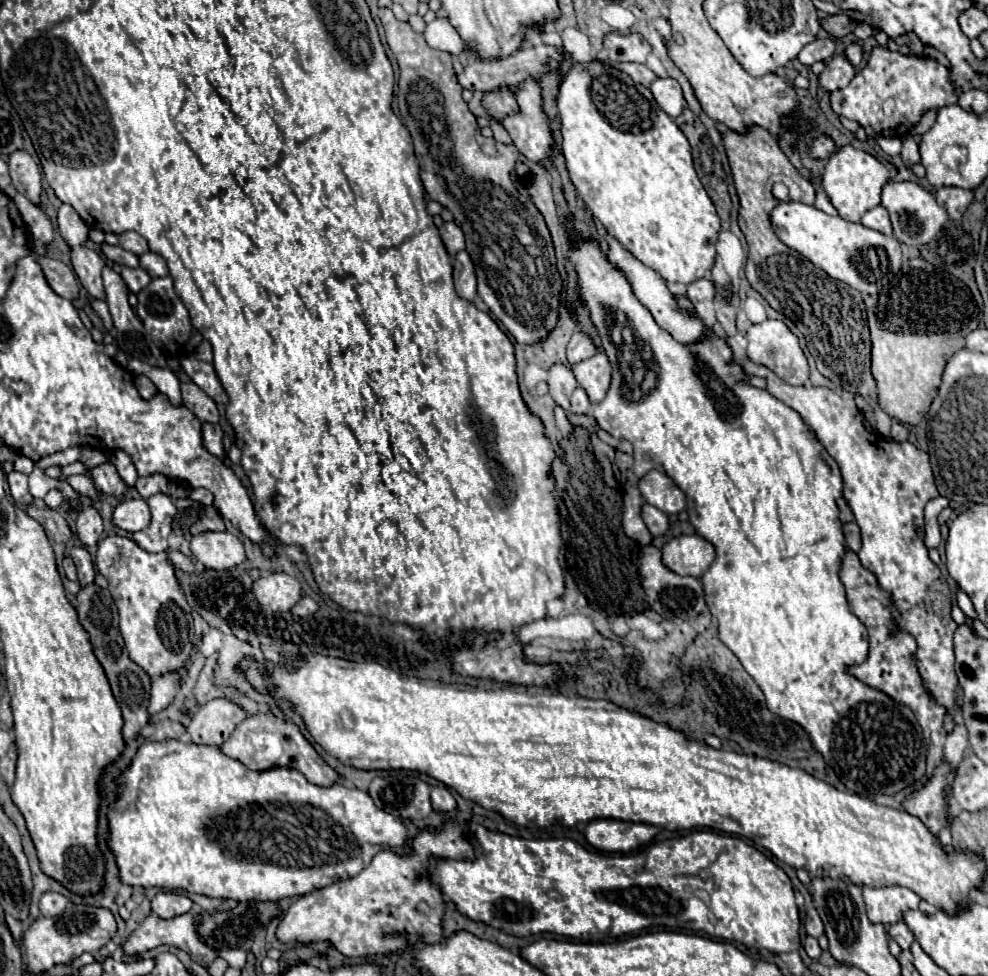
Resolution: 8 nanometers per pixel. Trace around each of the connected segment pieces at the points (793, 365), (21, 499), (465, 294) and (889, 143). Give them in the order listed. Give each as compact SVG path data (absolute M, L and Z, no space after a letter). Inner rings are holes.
M766 319L762 323L756 323L748 329L746 337L748 337L746 353L752 363L768 367L772 373L776 373L780 379L784 379L790 385L804 385L808 381L808 375L810 375L808 359L798 343L798 337L782 321Z
M18 471L8 473L8 483L10 483L10 493L16 503L20 503L22 507L32 503L32 495L28 491L28 477L24 473L18 473Z
M460 251L454 257L454 283L456 283L456 293L462 299L472 301L476 297L476 273L466 251Z
M878 137L876 139L878 141L878 145L882 147L882 151L886 153L886 155L890 155L890 157L894 157L894 155L898 155L900 153L900 139L882 139L882 137Z

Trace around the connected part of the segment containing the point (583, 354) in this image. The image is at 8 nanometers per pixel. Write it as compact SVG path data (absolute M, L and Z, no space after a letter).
M576 331L568 343L568 363L576 365L584 359L590 359L596 353L596 347L592 343L592 339L588 335L584 335L582 331Z

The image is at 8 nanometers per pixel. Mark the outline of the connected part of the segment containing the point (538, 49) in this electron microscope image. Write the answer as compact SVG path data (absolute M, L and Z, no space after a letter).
M528 31L526 34L526 43L520 49L516 51L514 55L510 57L504 57L504 59L494 59L494 61L472 61L464 67L464 71L458 75L458 83L464 87L464 89L470 89L470 91L492 91L500 85L516 85L516 83L522 83L524 79L534 79L534 81L540 81L546 73L552 73L552 71L558 71L562 61L564 61L564 55L566 51L560 49L560 47L550 47L542 42L539 35L533 31Z

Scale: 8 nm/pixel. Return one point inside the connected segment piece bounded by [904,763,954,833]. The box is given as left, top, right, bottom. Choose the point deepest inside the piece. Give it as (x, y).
(929, 803)

